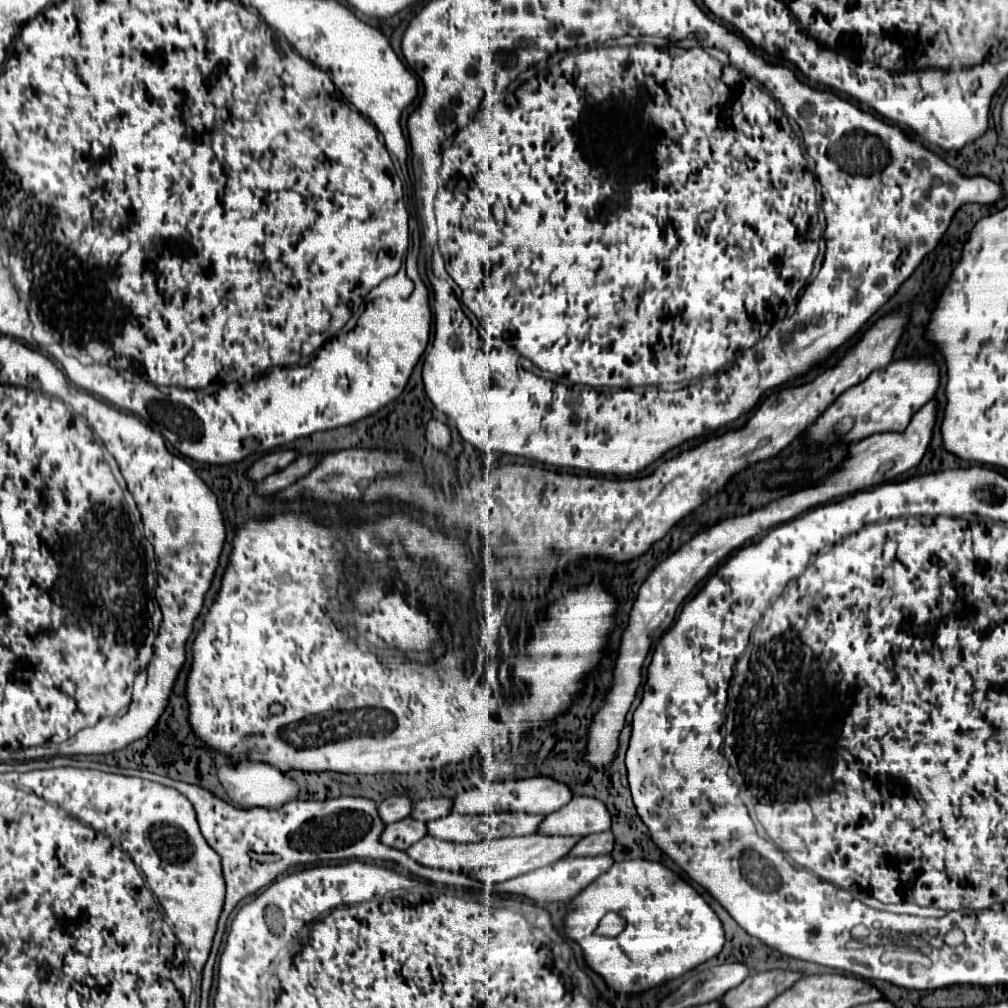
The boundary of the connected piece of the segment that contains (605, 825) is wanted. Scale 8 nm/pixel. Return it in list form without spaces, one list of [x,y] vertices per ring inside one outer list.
[[[574,796],[564,808],[548,814],[538,832],[556,836],[588,836],[606,832],[612,824],[610,812],[602,800],[592,796]]]

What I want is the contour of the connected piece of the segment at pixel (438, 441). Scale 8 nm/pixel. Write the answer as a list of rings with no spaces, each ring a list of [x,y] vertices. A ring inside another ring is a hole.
[[[430,420],[428,426],[426,426],[426,440],[438,450],[448,450],[448,446],[450,446],[450,428],[440,420]]]

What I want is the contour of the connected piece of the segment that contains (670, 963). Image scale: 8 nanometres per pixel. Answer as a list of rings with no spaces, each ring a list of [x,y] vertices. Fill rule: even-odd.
[[[638,858],[638,860],[614,862],[614,866],[608,872],[596,878],[584,892],[580,892],[570,902],[570,908],[572,912],[564,920],[566,934],[582,946],[588,966],[596,974],[604,976],[608,986],[614,988],[616,992],[642,992],[666,980],[678,978],[684,972],[720,954],[724,946],[722,922],[716,916],[716,912],[708,906],[708,902],[688,882],[684,882],[674,870],[666,868],[660,862],[652,862],[652,860]],[[608,910],[616,912],[618,916],[624,916],[626,920],[626,928],[614,938],[594,934],[598,922]]]

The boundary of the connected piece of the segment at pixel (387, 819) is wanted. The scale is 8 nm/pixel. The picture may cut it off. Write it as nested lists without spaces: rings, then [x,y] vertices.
[[[390,796],[384,802],[380,802],[378,810],[380,810],[380,818],[384,818],[384,824],[392,824],[392,822],[408,818],[412,814],[412,806],[414,802],[410,798]]]

